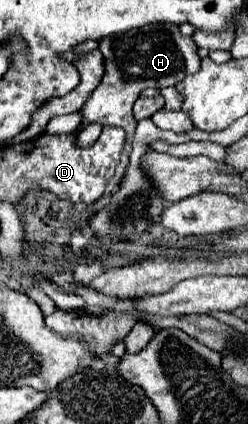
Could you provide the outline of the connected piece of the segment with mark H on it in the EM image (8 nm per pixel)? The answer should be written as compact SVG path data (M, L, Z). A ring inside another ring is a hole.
M156 23L140 29L132 29L120 35L110 35L98 41L98 49L104 55L104 77L100 85L92 91L88 101L78 109L82 127L92 123L118 125L128 131L132 139L136 129L136 119L132 115L132 105L146 87L174 87L186 75L192 75L200 67L200 57L196 55L196 45L192 37L184 37L178 31L178 25Z

